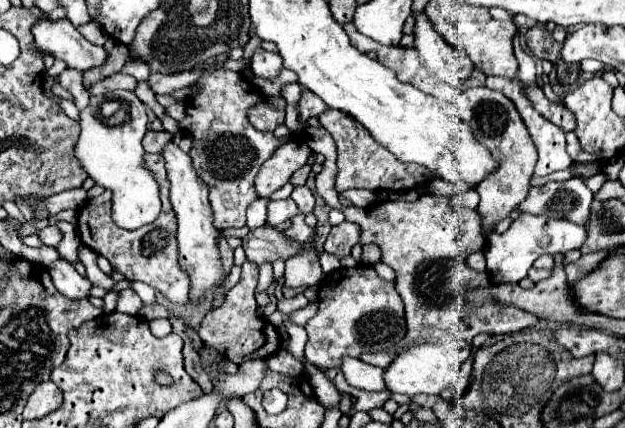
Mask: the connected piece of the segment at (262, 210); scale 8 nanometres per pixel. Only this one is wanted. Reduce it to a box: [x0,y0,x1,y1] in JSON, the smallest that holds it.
[247,198,269,228]

